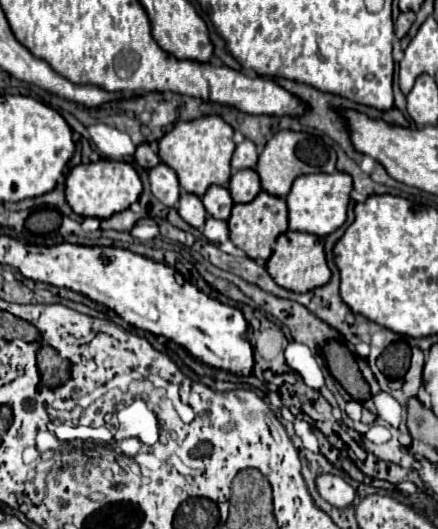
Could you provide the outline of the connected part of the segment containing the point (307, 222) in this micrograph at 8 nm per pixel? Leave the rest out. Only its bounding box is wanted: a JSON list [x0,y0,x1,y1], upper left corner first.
[287,173,353,237]

